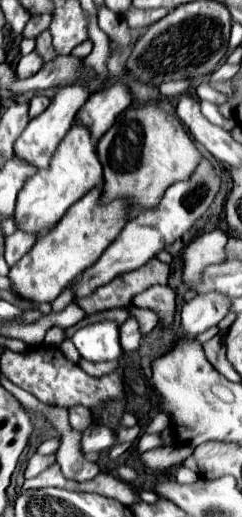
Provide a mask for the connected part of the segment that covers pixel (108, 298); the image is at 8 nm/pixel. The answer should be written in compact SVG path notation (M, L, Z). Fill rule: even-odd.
M151 258L141 268L125 272L117 276L113 282L97 288L91 296L79 298L77 304L87 314L127 306L131 304L135 294L147 290L149 286L155 286L155 284L167 286L167 278L169 278L169 266L165 262L159 262L157 258Z

